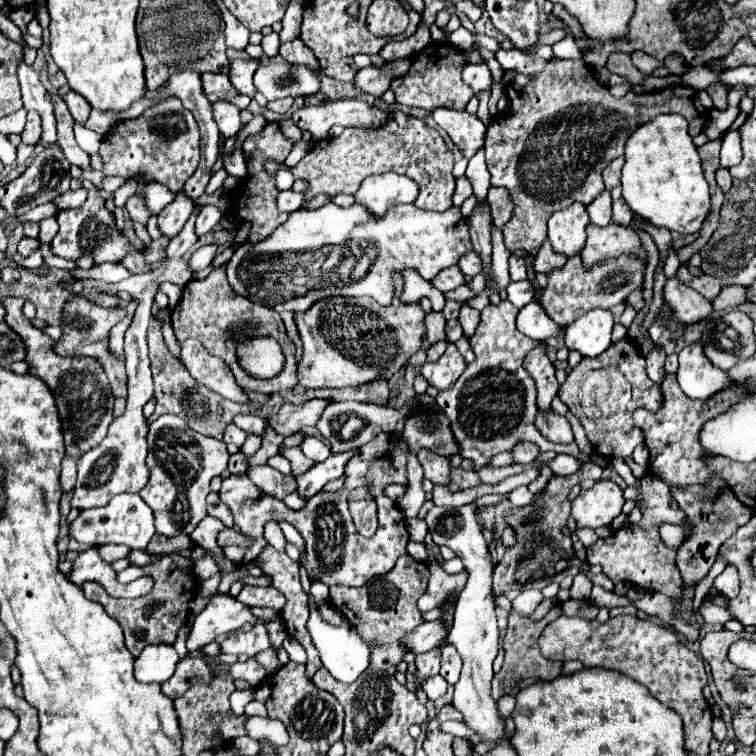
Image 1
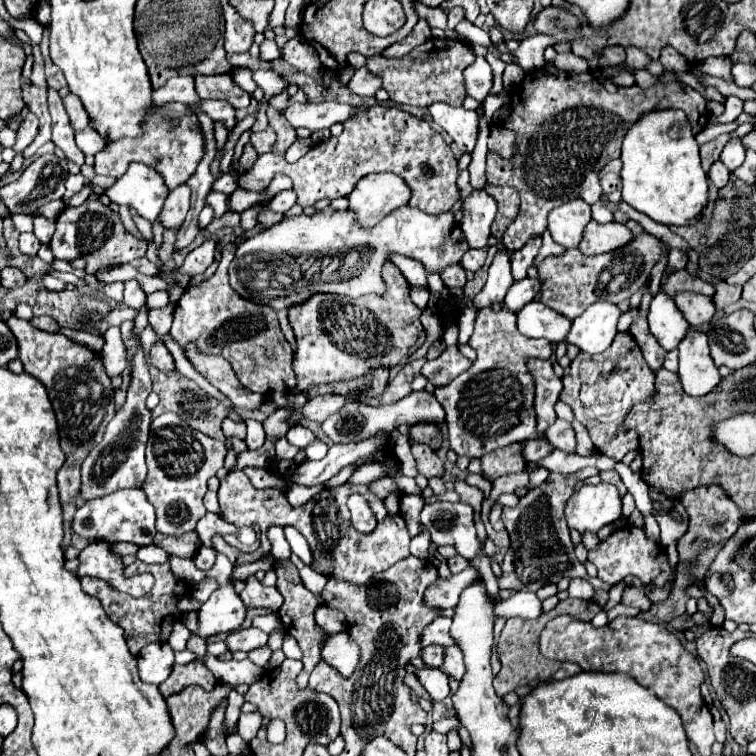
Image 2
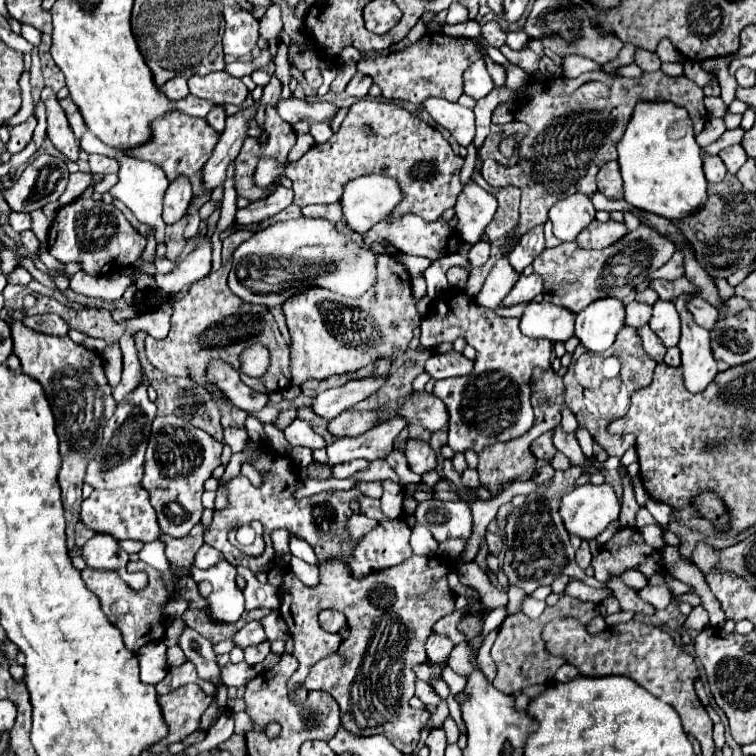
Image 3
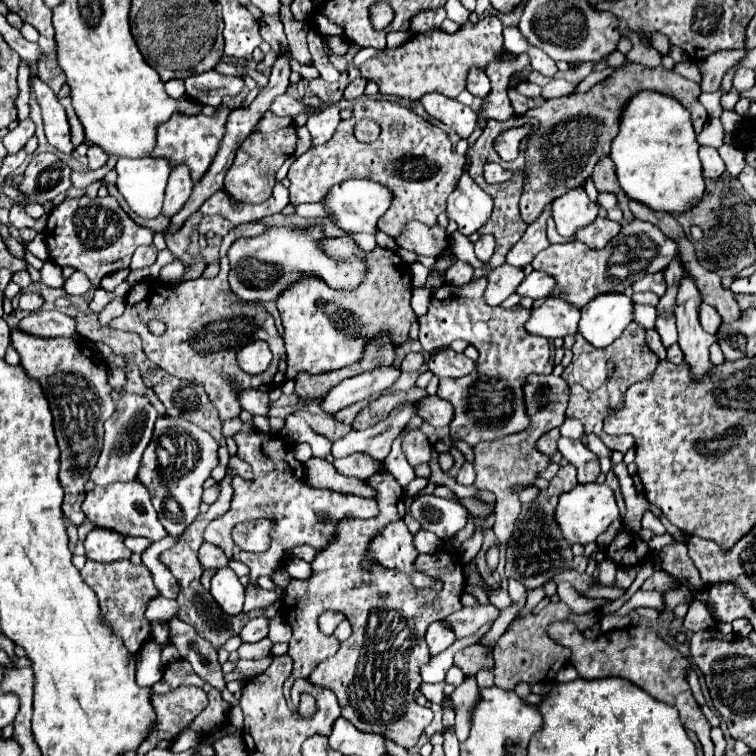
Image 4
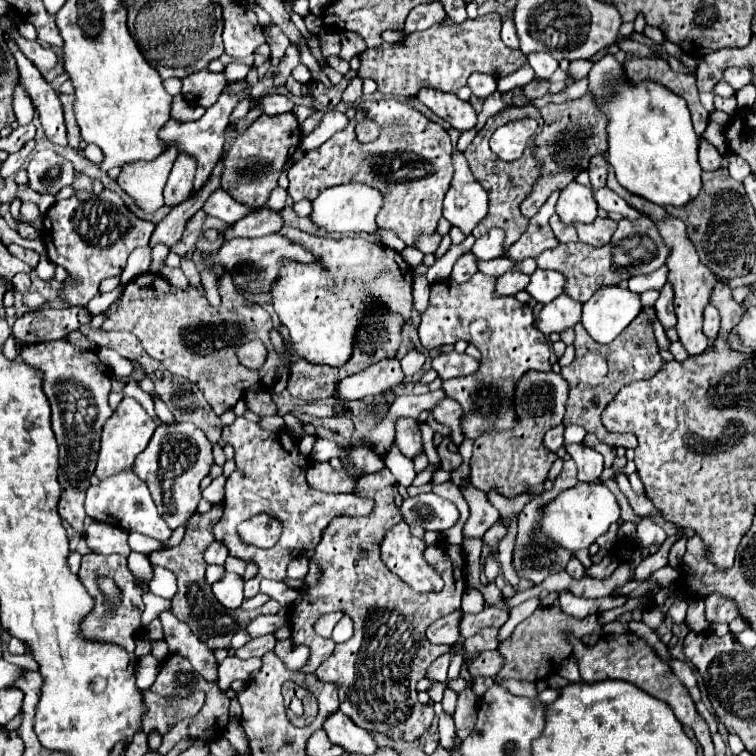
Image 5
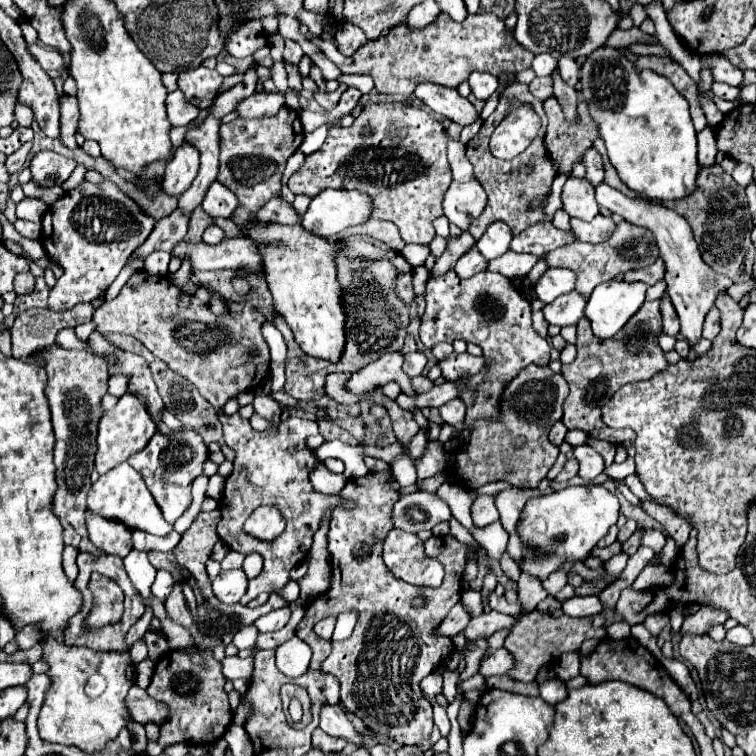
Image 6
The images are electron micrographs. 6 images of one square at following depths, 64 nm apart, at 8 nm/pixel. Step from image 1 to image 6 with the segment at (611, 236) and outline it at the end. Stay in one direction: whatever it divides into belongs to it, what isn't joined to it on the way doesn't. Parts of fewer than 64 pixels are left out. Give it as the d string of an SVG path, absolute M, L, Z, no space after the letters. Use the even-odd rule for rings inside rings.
M600 214L590 222L570 220L570 224L572 224L572 230L574 230L576 238L582 240L582 242L590 242L590 244L598 244L598 242L608 240L612 236L614 228L616 228L612 218L604 218Z

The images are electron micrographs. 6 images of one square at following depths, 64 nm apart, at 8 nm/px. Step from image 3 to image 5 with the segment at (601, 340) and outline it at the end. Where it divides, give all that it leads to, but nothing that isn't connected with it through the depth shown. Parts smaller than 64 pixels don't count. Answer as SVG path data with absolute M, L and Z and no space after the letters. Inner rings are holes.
M600 288L582 306L582 326L598 344L610 344L642 310L640 296L628 288Z

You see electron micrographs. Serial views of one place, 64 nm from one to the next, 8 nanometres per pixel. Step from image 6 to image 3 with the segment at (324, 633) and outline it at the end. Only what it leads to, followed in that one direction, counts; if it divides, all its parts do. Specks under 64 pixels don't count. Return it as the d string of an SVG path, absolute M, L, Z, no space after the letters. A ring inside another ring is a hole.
M322 610L318 614L318 620L320 620L320 626L326 630L326 632L340 632L344 626L346 626L346 618L336 612L336 610Z

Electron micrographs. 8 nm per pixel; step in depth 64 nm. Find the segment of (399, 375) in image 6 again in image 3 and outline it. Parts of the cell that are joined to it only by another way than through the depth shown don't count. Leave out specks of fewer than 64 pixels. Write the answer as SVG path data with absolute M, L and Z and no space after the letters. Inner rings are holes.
M374 376L364 378L364 380L356 380L356 382L348 382L342 388L334 388L334 390L326 390L320 396L316 396L310 404L312 412L324 420L332 420L336 418L342 410L358 404L360 400L368 398L372 392L376 392L384 380L376 380Z

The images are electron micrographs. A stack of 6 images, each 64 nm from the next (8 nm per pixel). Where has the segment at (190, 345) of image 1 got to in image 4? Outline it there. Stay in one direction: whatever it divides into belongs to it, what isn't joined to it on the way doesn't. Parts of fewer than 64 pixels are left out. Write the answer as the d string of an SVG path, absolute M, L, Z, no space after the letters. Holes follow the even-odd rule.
M246 388L238 394L238 402L240 406L250 412L250 414L266 414L268 412L268 392L264 390L254 390L254 388Z

